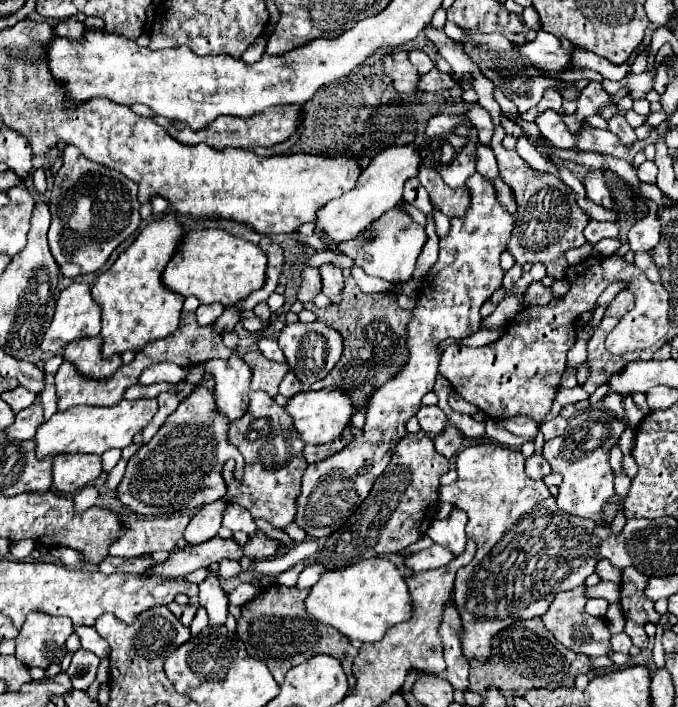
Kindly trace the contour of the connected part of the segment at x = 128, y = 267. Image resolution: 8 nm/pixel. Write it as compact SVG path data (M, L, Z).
M174 216L150 222L118 260L92 284L92 296L102 308L102 356L110 358L126 350L140 352L148 342L172 334L180 324L184 298L162 288L160 274L180 244L184 230Z

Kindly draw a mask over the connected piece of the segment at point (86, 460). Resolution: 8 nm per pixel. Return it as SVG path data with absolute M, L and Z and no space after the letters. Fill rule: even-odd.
M66 454L54 456L52 478L54 488L62 494L72 494L82 490L88 482L98 478L102 472L100 456L96 454Z

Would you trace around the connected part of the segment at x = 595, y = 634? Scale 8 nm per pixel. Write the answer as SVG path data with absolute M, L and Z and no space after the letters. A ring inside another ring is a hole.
M578 586L574 590L568 590L568 592L558 592L548 608L548 612L542 616L542 622L544 626L554 634L554 638L564 644L566 648L574 650L574 652L580 652L580 654L586 654L586 656L602 656L610 650L610 632L606 628L606 622L598 616L590 616L586 614L585 603L586 598L586 586Z

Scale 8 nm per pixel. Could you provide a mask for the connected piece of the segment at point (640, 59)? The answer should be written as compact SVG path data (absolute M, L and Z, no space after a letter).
M651 45L647 47L647 51L639 54L631 66L631 71L639 74L647 70L648 59L651 54Z

